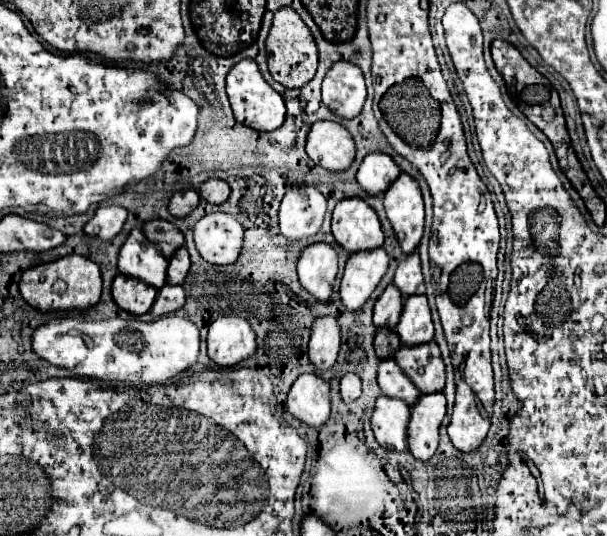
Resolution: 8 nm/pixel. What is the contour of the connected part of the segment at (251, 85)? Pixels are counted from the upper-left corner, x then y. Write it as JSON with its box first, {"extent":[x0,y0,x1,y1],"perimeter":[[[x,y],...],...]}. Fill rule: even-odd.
{"extent":[227,59,285,131],"perimeter":[[[241,59],[227,73],[227,95],[233,107],[233,115],[239,123],[257,129],[257,131],[273,131],[285,121],[285,103],[283,97],[263,79],[259,67],[253,59]]]}

